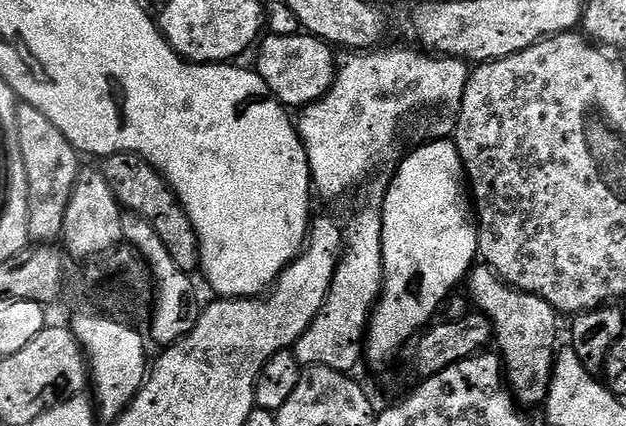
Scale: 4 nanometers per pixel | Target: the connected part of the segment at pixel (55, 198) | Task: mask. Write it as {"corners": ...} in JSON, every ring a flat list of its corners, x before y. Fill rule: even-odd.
{"corners":[[18,104,19,143,23,151,23,167,27,167,28,199,25,202,30,242,50,244,61,237,63,221,66,219,67,203,81,174,80,154,73,148,63,131,35,107],[53,186,57,189,53,189]]}

